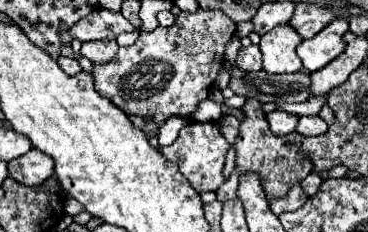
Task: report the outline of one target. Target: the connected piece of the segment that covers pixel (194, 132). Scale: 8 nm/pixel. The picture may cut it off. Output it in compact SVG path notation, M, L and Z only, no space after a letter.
M188 123L178 139L168 145L168 147L160 147L162 155L176 163L180 173L190 181L190 185L200 193L200 191L216 191L222 183L224 183L224 177L222 177L222 167L224 167L224 159L226 159L226 153L228 153L230 145L228 141L224 139L224 135L220 133L218 125L216 123Z

